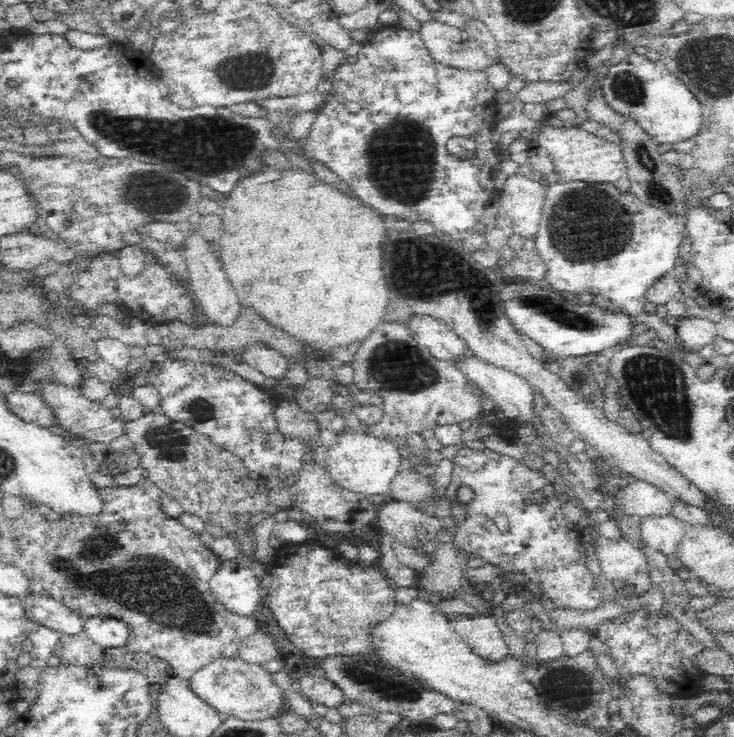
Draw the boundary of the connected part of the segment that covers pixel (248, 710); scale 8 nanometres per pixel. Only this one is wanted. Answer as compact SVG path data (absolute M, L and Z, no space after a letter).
M240 657L215 659L197 674L189 678L190 690L210 704L223 717L234 717L244 721L266 720L280 716L284 703L288 703L284 695L284 685L294 683L296 673L285 678L275 665L248 663Z

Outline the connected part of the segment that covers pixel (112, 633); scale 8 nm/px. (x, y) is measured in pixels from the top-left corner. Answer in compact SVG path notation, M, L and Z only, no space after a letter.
M112 617L87 618L84 632L94 643L107 648L125 647L129 638L129 626Z

